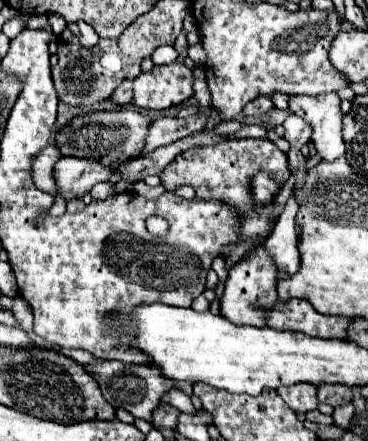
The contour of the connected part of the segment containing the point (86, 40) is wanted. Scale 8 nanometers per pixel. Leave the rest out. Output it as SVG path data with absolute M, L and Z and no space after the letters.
M77 22L77 24L69 24L69 30L81 40L81 44L83 46L89 46L89 48L93 48L93 44L95 42L99 42L99 36L97 36L97 32L89 26L89 24L85 24L85 22Z

